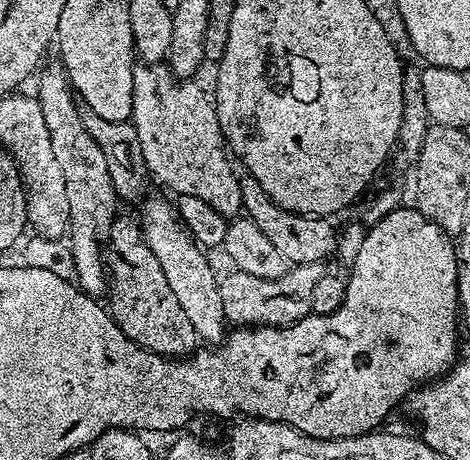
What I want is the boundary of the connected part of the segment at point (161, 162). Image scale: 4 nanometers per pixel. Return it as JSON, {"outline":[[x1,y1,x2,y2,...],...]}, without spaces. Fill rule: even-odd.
{"outline":[[140,64,133,69,134,92,132,93,132,127,138,132,138,144,142,144,142,156,151,181,165,186,169,195,180,198,197,198,205,202,225,220,232,220,241,213,241,179,236,179,232,171,233,159,226,149,224,137,220,135,220,125,213,99,204,95,204,90,192,80,177,80,164,64]]}

